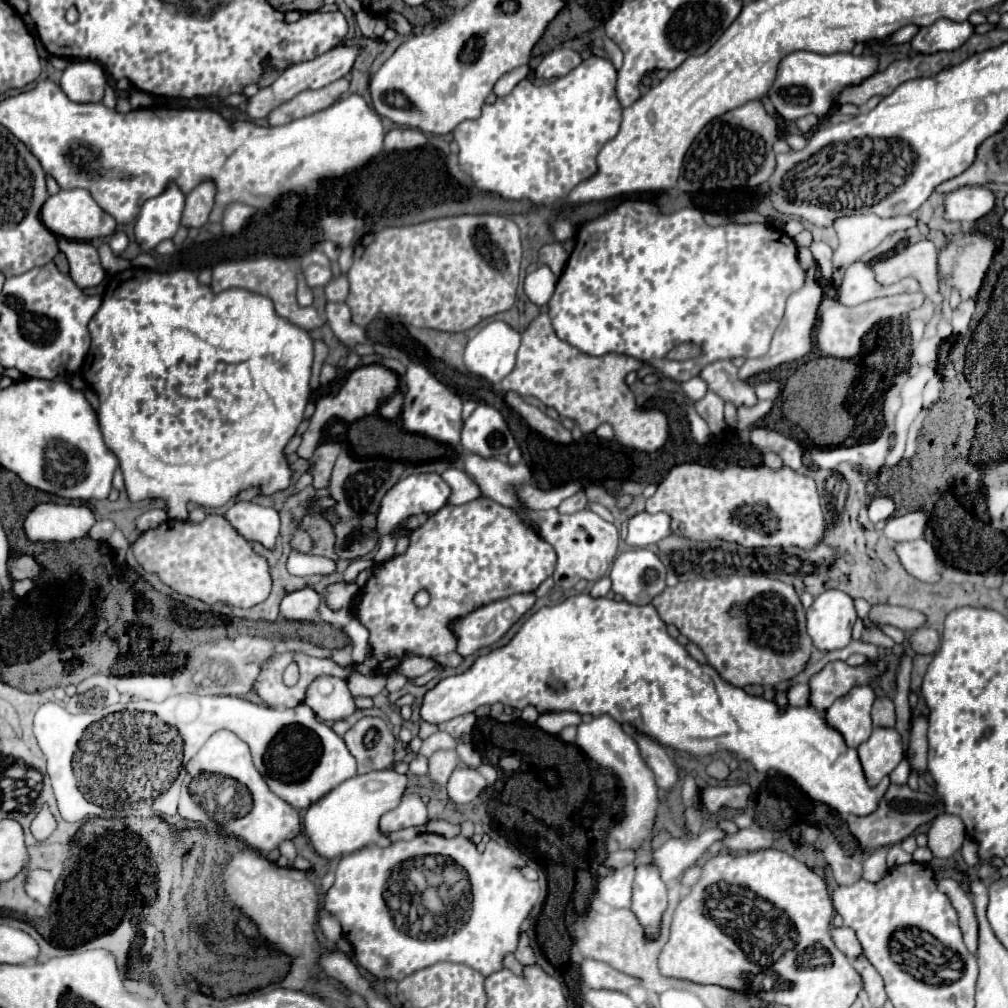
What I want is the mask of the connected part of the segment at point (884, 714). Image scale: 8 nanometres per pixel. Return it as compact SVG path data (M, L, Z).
M877 698L873 704L873 726L895 728L895 706L891 698Z

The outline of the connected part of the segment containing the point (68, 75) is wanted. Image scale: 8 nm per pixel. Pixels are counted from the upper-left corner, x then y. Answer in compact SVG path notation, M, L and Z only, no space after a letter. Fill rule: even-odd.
M73 62L63 70L61 88L69 100L91 104L101 102L107 86L105 72L95 62Z

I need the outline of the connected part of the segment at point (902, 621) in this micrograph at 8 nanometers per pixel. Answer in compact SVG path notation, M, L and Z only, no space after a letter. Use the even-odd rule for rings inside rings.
M887 604L873 606L871 620L877 624L891 624L895 628L901 628L903 632L911 632L911 628L921 628L923 624L927 624L927 616L923 612L903 606L887 606Z

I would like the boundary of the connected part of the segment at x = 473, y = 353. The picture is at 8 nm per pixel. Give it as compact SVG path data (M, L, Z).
M489 322L465 348L465 366L491 384L501 382L515 366L521 334L507 322Z

